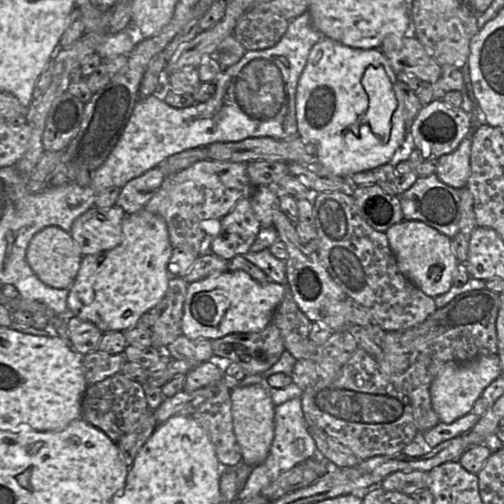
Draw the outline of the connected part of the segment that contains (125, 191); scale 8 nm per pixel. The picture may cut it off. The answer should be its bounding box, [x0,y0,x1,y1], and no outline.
[115,167,166,215]

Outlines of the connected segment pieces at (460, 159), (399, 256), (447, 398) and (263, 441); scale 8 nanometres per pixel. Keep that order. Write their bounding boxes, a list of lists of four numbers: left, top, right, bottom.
[[437,137,471,190],[386,220,458,298],[430,355,501,424],[231,384,274,468]]

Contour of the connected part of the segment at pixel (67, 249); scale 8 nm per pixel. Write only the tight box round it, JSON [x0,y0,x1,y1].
[26,226,82,289]

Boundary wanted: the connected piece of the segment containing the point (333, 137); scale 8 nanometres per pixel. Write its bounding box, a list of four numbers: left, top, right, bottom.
[296,37,412,178]

